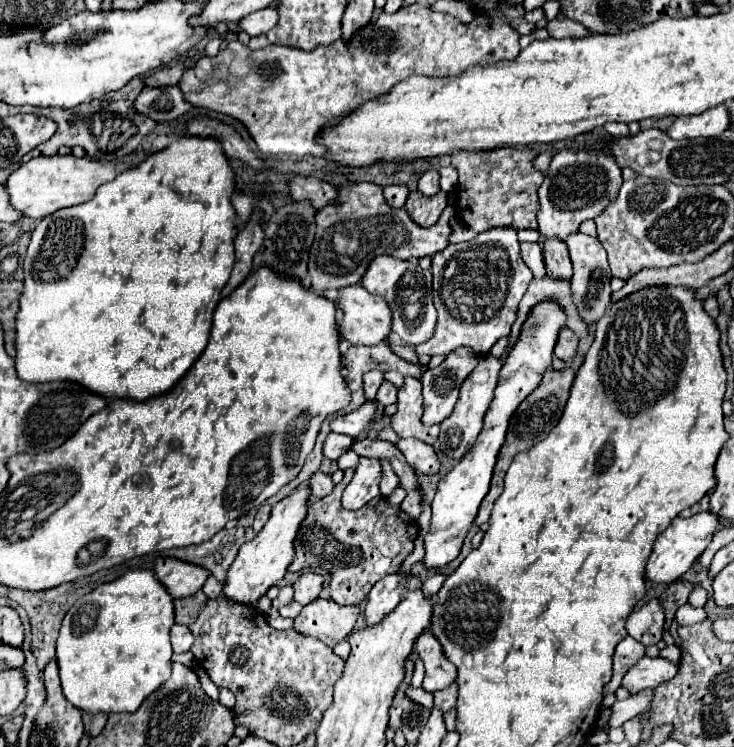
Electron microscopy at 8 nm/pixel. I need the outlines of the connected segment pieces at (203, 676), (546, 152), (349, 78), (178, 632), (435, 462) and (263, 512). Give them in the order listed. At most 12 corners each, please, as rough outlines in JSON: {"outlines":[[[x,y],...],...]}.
{"outlines":[[[194,668],[208,698],[218,700],[220,688],[210,680],[204,668]],[[542,148],[534,166],[542,172],[548,170],[548,164],[554,156],[554,148]],[[424,4],[346,46],[238,40],[180,80],[262,154],[316,134],[400,80],[516,58],[510,24]],[[174,624],[170,642],[176,654],[188,652],[194,636],[188,626]],[[398,440],[414,472],[436,474],[440,460],[430,444]],[[262,504],[254,518],[258,532],[270,518],[270,504]]]}

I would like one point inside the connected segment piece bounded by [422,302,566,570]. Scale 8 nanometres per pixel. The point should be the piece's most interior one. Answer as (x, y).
(459, 493)

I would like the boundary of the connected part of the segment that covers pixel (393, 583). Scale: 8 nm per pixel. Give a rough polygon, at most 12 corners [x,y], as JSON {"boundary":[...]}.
{"boundary":[[396,572],[374,584],[364,608],[378,624],[406,594],[412,576]]}

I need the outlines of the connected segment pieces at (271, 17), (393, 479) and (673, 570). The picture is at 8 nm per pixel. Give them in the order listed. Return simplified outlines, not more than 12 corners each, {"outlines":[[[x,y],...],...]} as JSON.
{"outlines":[[[274,8],[248,14],[238,22],[238,32],[250,36],[272,30],[278,22]],[[388,460],[382,464],[380,494],[390,496],[398,486],[398,476],[394,474]],[[712,512],[674,518],[654,542],[646,578],[672,584],[706,550]]]}

